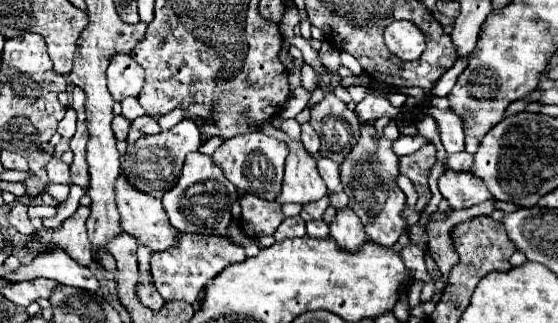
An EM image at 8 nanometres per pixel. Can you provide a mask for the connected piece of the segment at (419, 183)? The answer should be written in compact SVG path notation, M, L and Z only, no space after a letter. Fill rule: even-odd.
M426 142L418 152L410 156L400 156L400 174L408 176L418 192L418 200L414 206L414 210L418 212L422 212L432 198L432 192L428 188L428 176L434 164L436 164L436 148L430 142Z

